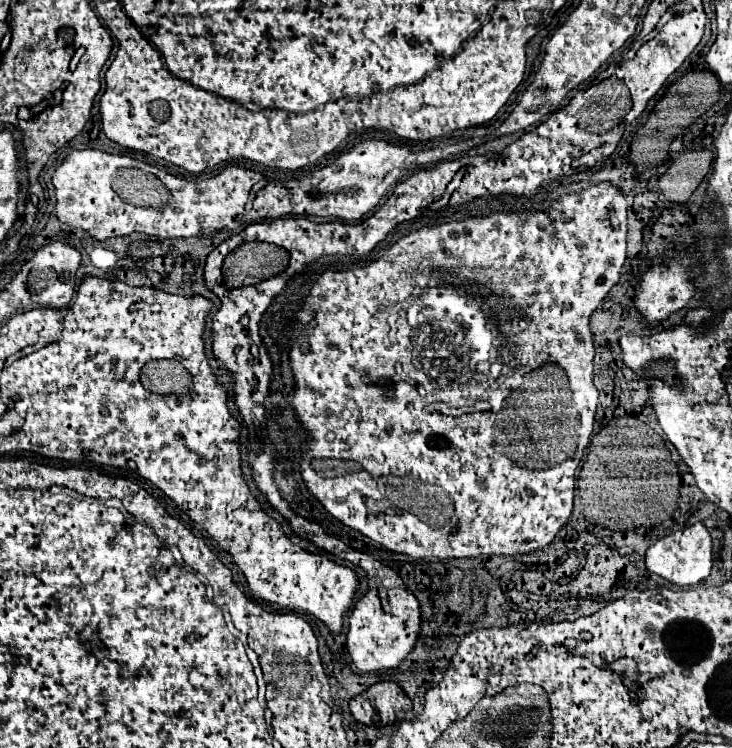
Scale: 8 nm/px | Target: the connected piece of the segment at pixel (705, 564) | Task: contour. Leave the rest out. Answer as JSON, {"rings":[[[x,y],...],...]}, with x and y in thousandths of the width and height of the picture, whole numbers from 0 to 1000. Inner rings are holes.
{"rings":[[[952,698],[944,706],[928,709],[917,717],[908,717],[906,722],[900,722],[898,727],[892,727],[884,741],[881,741],[881,754],[884,762],[906,770],[908,775],[925,781],[925,783],[947,783],[955,781],[958,775],[963,775],[971,765],[974,757],[974,727],[971,727],[971,717],[966,711],[966,706]]]}

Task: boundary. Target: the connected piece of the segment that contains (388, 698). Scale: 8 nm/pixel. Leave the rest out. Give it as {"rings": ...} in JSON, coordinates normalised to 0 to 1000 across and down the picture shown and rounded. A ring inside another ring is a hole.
{"rings":[[[540,912],[510,914],[499,925],[482,930],[477,944],[488,965],[512,973],[534,971],[540,965],[540,947],[548,947],[551,952],[559,952],[564,947],[559,930]]]}

